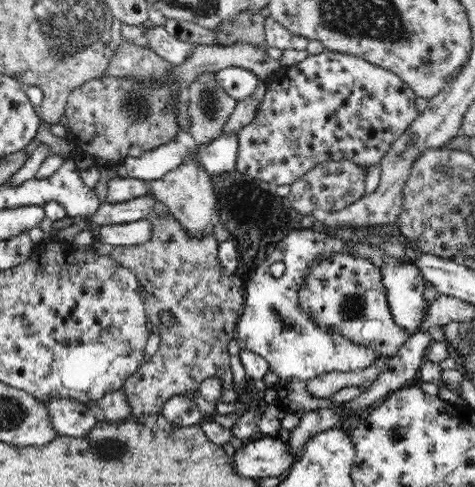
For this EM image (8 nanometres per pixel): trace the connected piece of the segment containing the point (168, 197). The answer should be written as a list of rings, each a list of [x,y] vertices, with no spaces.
[[[195,154],[183,160],[175,169],[168,171],[161,179],[147,180],[146,185],[148,185],[149,193],[164,203],[167,211],[181,222],[181,226],[185,228],[189,236],[200,238],[213,225],[211,223],[211,215],[215,213],[213,181],[205,172],[205,168],[199,166],[199,160]]]

